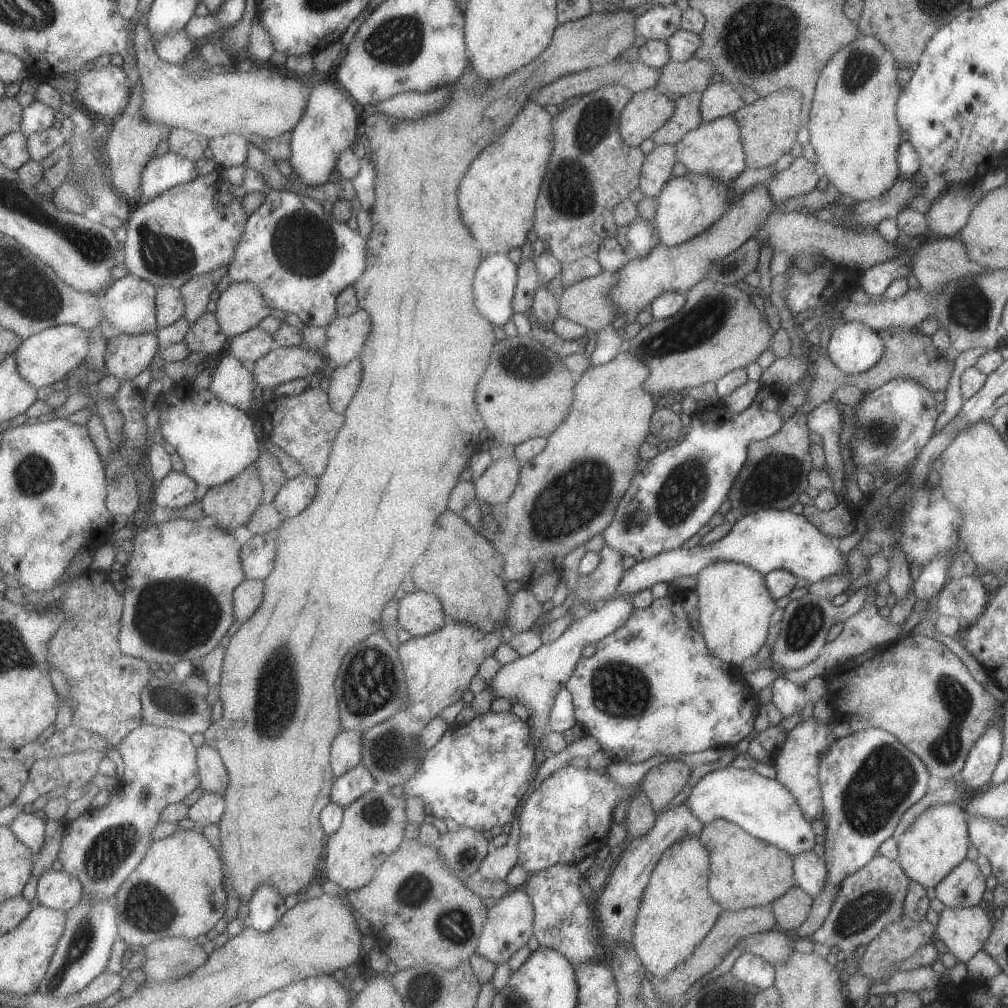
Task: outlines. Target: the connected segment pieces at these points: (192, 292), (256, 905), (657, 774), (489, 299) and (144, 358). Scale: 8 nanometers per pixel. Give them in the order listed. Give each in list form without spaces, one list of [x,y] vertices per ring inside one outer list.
[[[225,267],[212,273],[196,276],[180,288],[187,307],[185,318],[189,319],[191,324],[196,323],[207,312],[207,304],[213,300],[211,294],[215,292],[217,282],[228,274],[228,270],[229,267]]]
[[[265,883],[257,888],[250,898],[246,924],[261,932],[267,932],[280,922],[288,910],[285,895],[282,895],[276,886]]]
[[[667,759],[651,767],[642,777],[638,789],[646,794],[655,811],[667,804],[689,780],[691,767],[679,759]]]
[[[503,253],[489,254],[481,261],[477,269],[477,284],[475,284],[476,305],[478,311],[486,316],[493,326],[507,324],[507,320],[513,316],[513,297],[518,285],[518,265]]]
[[[120,333],[108,342],[105,355],[106,368],[121,382],[131,381],[152,366],[152,362],[160,352],[160,338],[157,334]]]

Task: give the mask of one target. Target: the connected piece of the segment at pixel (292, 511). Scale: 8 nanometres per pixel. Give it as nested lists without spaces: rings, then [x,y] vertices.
[[[307,472],[287,481],[273,502],[285,520],[299,516],[313,504],[317,496],[317,484],[318,478],[313,478]]]

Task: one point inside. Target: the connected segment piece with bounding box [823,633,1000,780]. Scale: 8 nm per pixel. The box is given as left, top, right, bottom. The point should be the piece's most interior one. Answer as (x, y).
(916, 689)

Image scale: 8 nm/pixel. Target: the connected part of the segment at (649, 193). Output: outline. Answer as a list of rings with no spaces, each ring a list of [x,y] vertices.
[[[670,144],[657,145],[644,156],[638,180],[639,190],[645,197],[656,198],[672,177],[671,170],[676,162],[675,147]]]

